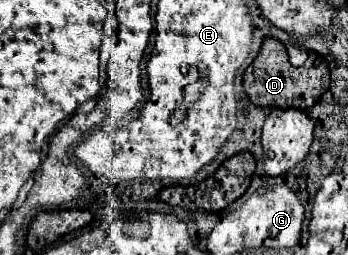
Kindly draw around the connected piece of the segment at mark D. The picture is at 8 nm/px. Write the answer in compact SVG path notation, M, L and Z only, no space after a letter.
M270 36L264 38L258 56L244 72L244 90L248 98L256 106L266 106L266 108L308 110L328 88L330 88L330 74L328 74L328 64L322 56L310 52L306 62L296 68L288 60L286 46Z

